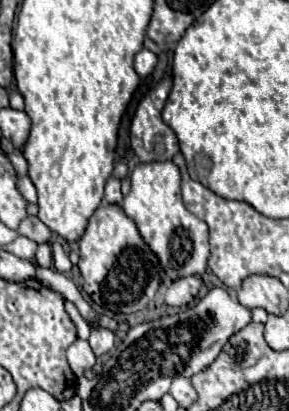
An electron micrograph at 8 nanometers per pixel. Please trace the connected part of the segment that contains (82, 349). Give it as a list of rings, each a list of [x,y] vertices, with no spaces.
[[[87,340],[73,342],[67,350],[67,360],[69,360],[75,376],[83,376],[85,370],[93,370],[93,366],[95,366],[95,354]]]

